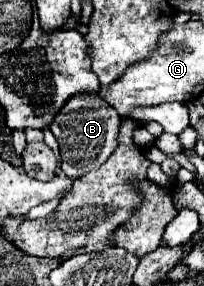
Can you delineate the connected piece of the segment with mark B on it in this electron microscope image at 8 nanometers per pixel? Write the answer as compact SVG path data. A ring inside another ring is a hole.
M70 100L64 104L64 108L56 114L54 122L48 128L52 130L52 134L58 140L62 170L70 180L76 180L78 176L84 176L86 172L104 164L104 160L116 148L120 122L122 122L122 118L108 104L102 104L98 108L84 106L84 108L78 108L78 110L70 110Z

